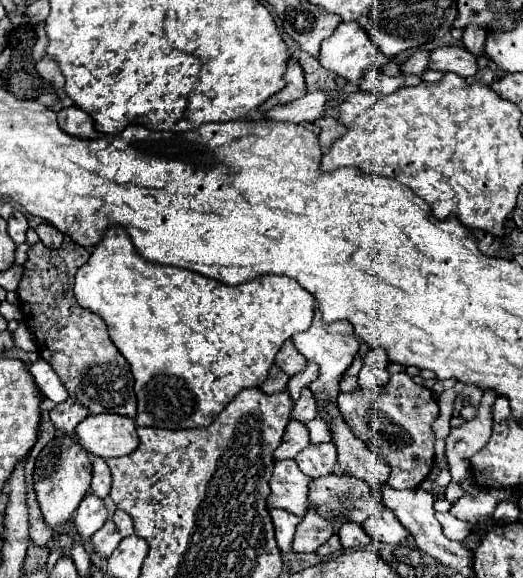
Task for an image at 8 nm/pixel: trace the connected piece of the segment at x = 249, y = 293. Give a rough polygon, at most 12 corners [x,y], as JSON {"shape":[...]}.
{"shape":[[110,227],[76,273],[136,423],[208,427],[314,297],[144,261]]}

